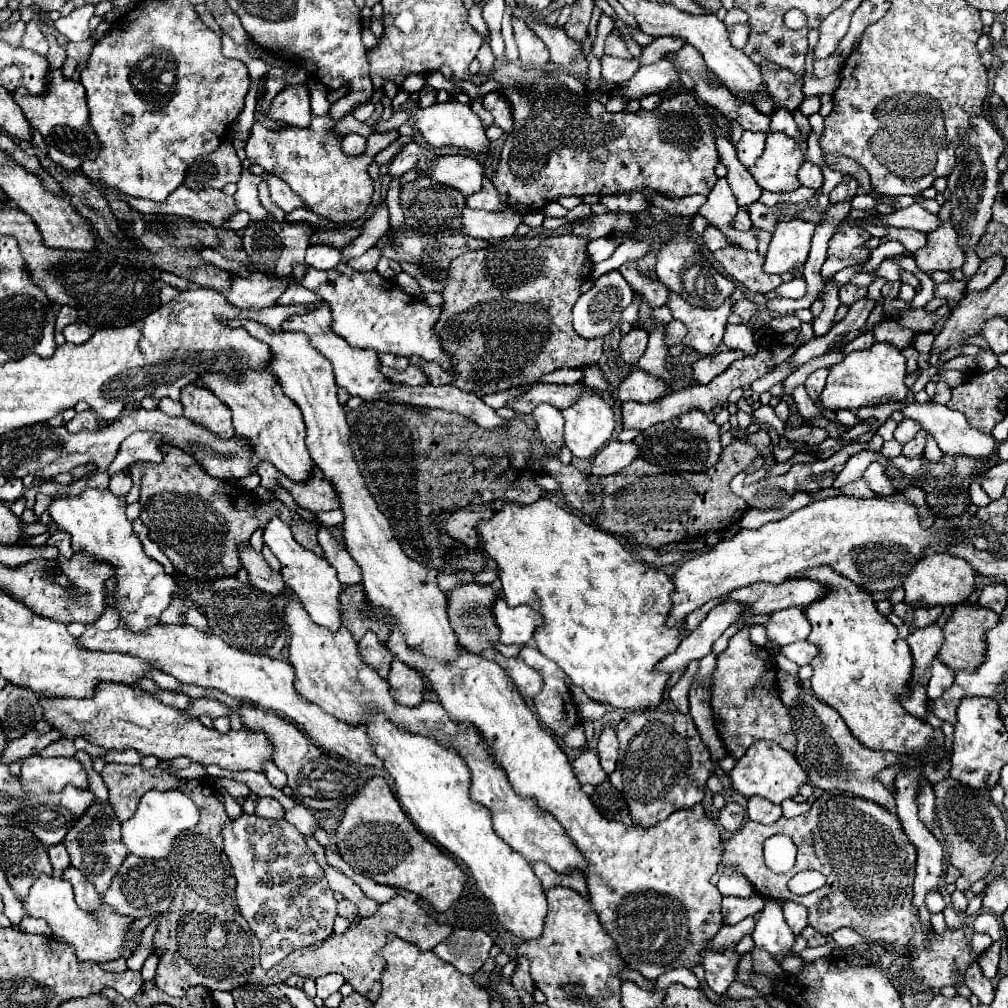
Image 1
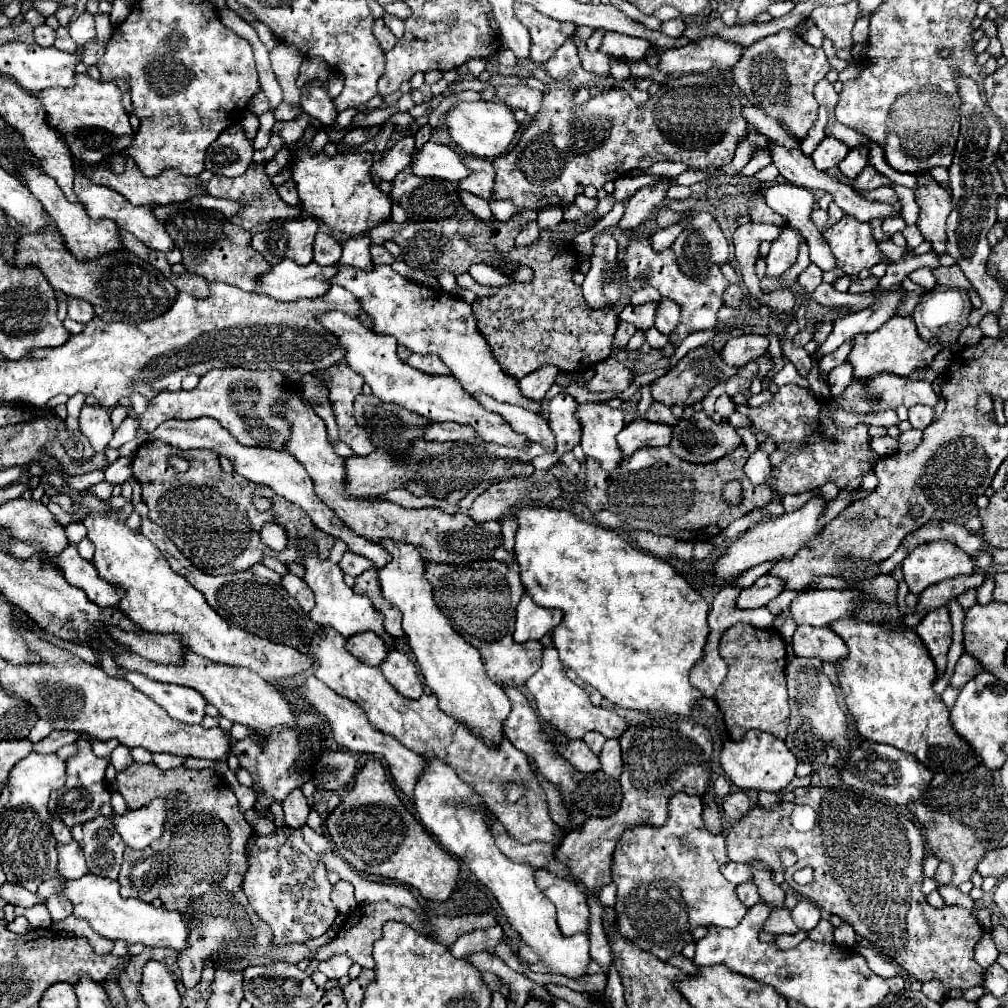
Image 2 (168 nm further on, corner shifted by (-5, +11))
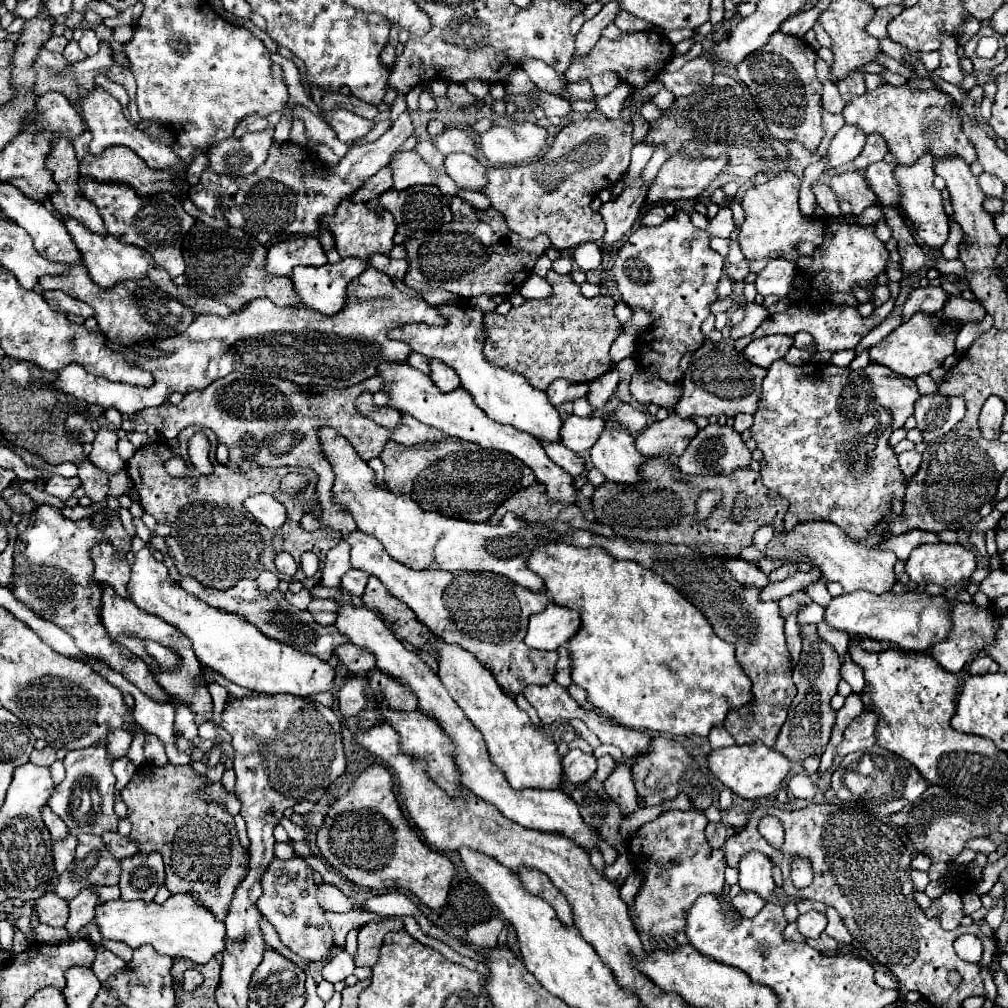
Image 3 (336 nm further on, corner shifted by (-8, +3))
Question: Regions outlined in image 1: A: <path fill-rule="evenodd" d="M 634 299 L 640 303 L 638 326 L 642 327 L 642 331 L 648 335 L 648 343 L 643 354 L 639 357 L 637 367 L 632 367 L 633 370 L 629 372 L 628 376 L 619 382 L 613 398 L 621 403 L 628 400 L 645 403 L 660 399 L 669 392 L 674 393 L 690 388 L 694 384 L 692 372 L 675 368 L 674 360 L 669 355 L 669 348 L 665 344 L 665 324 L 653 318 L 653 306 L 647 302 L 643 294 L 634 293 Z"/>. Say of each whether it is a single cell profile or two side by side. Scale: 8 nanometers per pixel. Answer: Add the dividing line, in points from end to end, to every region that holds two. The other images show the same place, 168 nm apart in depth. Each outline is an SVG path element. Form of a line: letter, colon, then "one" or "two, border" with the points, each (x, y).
A: two, border (637, 367), (661, 379), (667, 384), (669, 391)

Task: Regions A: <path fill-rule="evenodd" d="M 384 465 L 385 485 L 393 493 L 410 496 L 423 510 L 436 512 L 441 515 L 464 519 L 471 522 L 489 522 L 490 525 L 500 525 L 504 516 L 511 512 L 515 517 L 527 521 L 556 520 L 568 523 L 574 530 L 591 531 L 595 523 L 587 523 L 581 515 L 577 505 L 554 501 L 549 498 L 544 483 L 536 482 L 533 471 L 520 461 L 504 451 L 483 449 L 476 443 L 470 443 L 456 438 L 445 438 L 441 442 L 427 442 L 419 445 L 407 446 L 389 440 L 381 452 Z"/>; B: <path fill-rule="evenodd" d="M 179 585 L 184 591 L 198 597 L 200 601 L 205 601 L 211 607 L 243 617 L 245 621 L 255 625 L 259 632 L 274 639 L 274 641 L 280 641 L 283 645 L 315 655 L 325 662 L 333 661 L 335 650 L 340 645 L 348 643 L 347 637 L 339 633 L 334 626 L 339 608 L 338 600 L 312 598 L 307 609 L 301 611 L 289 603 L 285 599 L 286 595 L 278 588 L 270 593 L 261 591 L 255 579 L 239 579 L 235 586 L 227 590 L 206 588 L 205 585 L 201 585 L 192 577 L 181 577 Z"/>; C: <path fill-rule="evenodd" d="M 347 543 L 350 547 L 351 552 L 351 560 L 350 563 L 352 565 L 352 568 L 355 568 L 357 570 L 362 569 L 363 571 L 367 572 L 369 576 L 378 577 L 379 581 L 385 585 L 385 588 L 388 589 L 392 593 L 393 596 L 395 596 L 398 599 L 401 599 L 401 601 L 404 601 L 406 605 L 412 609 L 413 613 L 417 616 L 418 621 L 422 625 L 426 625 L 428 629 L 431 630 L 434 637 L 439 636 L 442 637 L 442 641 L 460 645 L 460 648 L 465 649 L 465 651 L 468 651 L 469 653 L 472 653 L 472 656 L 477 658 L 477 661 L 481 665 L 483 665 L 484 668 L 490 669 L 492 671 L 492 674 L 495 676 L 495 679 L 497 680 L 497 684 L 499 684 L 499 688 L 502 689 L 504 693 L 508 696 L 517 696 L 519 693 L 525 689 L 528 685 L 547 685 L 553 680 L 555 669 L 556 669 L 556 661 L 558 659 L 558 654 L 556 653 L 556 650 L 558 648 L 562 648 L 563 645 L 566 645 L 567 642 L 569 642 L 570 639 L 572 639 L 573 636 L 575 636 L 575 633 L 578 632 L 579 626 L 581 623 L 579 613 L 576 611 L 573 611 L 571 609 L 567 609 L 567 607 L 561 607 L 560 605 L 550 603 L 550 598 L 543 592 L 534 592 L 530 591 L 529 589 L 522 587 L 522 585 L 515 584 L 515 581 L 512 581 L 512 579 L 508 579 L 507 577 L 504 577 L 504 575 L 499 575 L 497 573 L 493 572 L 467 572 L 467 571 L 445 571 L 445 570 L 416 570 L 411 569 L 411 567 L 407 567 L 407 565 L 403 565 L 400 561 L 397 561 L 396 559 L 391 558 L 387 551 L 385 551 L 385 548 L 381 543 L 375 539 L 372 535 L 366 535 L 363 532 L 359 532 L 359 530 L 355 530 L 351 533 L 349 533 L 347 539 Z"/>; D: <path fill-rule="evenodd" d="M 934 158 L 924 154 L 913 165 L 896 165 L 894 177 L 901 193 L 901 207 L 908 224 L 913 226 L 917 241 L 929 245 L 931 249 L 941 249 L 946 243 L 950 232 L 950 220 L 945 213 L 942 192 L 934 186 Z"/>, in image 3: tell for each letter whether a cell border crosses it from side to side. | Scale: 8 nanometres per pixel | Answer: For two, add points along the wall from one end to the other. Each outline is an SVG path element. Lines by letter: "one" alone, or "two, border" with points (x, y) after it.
A: two, border (536, 482), (513, 492), (488, 517), (488, 521)
B: two, border (306, 609), (316, 622), (322, 625), (333, 626)
C: two, border (549, 602), (541, 612), (535, 612), (527, 620), (523, 641), (533, 648), (555, 651)
D: one

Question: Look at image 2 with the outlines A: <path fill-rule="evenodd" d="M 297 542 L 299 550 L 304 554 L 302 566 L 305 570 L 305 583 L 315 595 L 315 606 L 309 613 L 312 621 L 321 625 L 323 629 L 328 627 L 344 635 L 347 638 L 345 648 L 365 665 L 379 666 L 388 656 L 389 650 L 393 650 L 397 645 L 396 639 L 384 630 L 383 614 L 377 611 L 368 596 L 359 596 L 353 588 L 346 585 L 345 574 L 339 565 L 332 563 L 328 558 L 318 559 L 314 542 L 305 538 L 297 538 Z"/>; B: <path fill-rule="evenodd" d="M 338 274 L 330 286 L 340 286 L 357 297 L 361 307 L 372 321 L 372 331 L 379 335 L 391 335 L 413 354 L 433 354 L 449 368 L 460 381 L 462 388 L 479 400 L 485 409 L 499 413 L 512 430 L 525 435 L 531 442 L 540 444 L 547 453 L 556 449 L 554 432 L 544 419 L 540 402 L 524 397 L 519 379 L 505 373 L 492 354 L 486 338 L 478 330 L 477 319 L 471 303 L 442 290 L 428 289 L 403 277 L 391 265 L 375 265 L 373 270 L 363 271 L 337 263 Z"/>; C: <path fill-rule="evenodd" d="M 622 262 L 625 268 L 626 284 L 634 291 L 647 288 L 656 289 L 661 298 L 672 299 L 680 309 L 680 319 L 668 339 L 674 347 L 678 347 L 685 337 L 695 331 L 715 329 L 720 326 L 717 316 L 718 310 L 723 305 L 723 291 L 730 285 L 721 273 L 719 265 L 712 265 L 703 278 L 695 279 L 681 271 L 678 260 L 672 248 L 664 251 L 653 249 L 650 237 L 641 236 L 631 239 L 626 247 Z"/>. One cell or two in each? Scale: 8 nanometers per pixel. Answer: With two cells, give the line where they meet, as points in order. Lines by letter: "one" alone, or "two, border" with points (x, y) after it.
A: two, border (347, 638), (356, 632), (371, 630), (383, 641), (388, 650)
B: two, border (473, 395), (482, 393), (499, 402), (519, 405), (528, 411), (539, 414)
C: one

